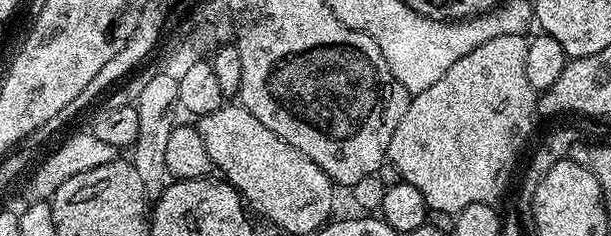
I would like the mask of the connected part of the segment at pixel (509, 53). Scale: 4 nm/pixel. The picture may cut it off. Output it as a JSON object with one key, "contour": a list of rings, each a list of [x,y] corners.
{"contour":[[[501,34],[501,38],[489,38],[481,46],[469,50],[465,58],[459,58],[445,70],[439,81],[429,90],[414,93],[408,99],[405,118],[397,122],[393,138],[387,147],[387,160],[395,167],[402,183],[417,186],[421,198],[425,198],[432,213],[454,214],[473,206],[473,202],[495,204],[498,196],[507,188],[511,171],[519,160],[519,151],[531,136],[531,127],[537,121],[537,93],[529,86],[525,74],[525,50],[528,37],[517,34]]]}

